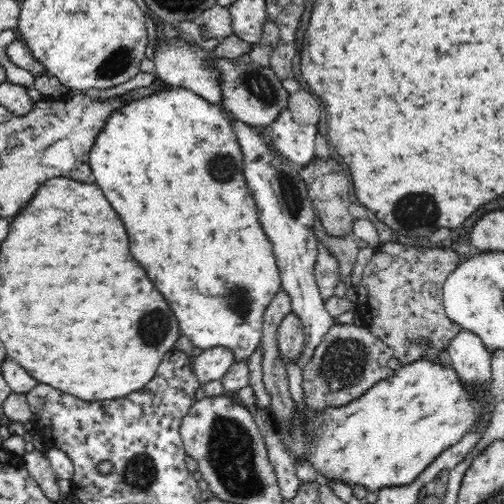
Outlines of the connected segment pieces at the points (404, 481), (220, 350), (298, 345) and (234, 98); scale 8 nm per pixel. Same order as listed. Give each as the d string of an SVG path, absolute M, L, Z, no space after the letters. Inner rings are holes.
M437 358L434 359L420 359L410 362L410 364L402 365L398 370L393 371L388 377L380 382L377 382L371 389L368 389L360 398L354 400L354 402L350 402L350 404L346 404L346 406L338 406L338 408L328 408L328 410L324 410L324 412L313 412L313 410L309 410L311 415L311 435L306 439L302 435L302 431L298 426L299 416L294 414L294 423L296 423L296 428L294 428L294 432L290 432L290 434L283 434L282 441L284 441L284 445L290 449L290 453L296 459L296 462L302 457L306 456L310 462L314 465L316 472L320 470L326 476L328 480L344 480L349 484L361 484L365 485L369 491L380 490L380 488L384 488L384 486L405 486L408 484L412 484L414 480L417 480L418 476L424 472L432 462L434 462L435 458L438 458L444 450L448 450L450 446L454 446L454 444L458 444L466 434L484 418L484 414L486 412L491 411L492 405L492 387L488 382L488 385L484 385L482 387L470 387L460 379L460 375L458 375L458 371L452 367L452 363L443 364Z
M215 347L204 350L195 358L194 368L200 384L220 380L230 366L236 362L236 354L226 347Z
M290 311L284 315L277 330L278 349L282 355L296 362L304 350L304 333L300 317Z
M210 53L209 64L217 70L217 86L220 86L220 102L223 110L235 120L252 127L268 127L277 114L286 107L289 94L284 90L281 80L276 78L269 67L262 67L252 61L244 62L237 58L225 58Z

